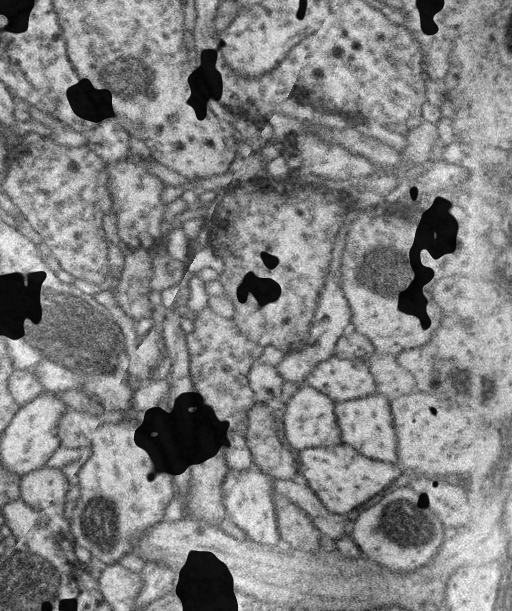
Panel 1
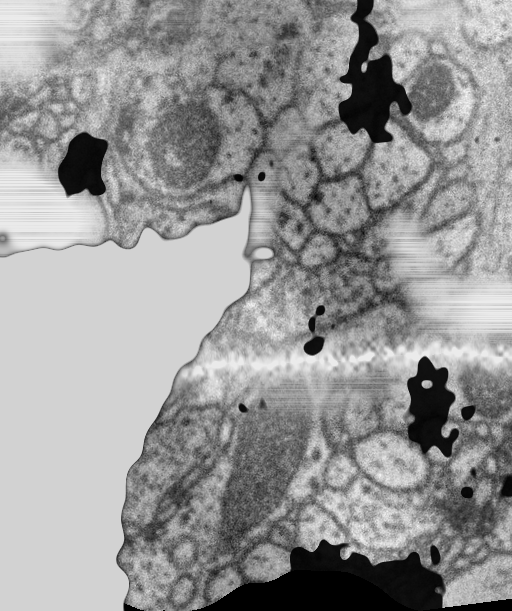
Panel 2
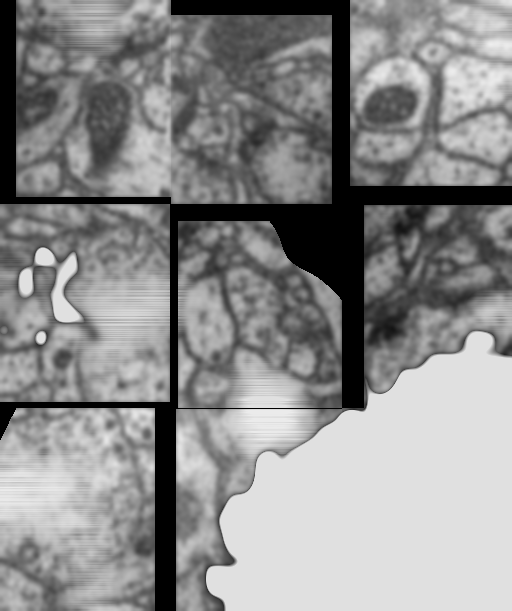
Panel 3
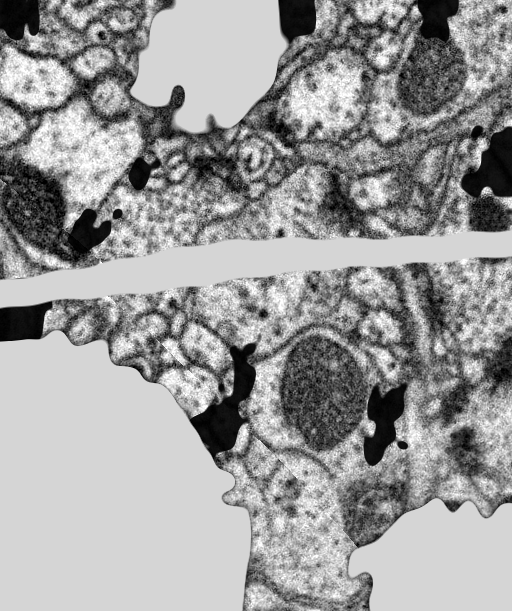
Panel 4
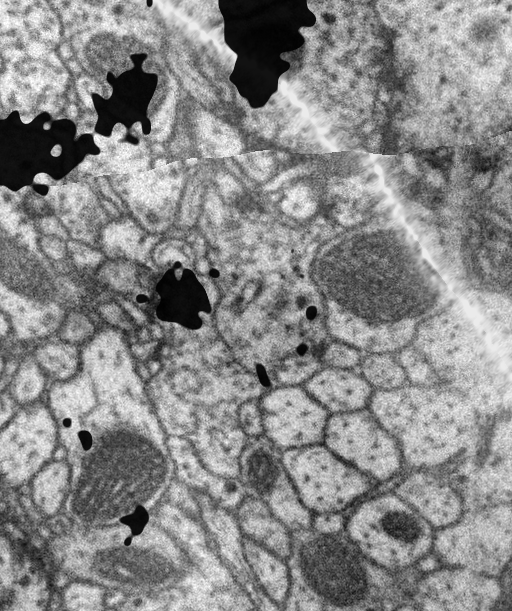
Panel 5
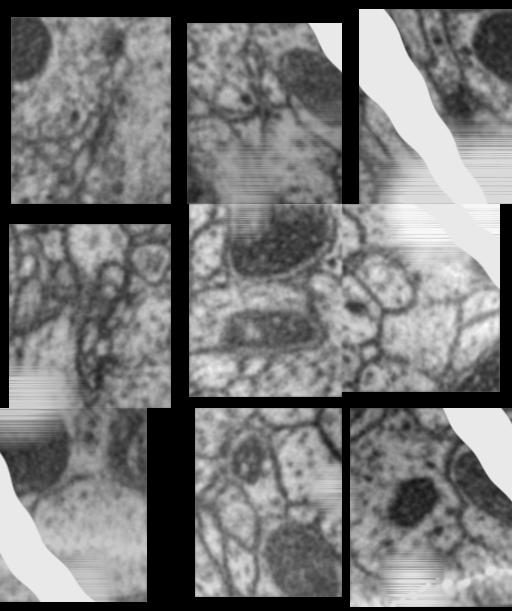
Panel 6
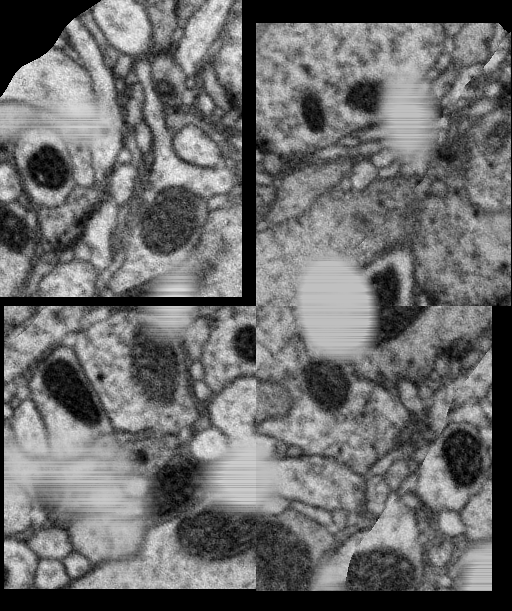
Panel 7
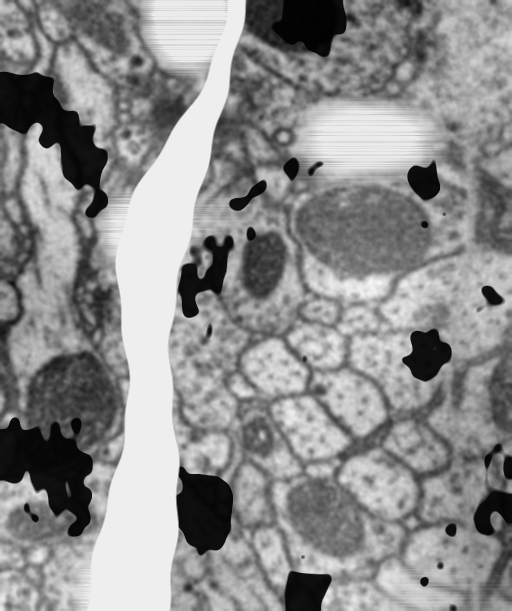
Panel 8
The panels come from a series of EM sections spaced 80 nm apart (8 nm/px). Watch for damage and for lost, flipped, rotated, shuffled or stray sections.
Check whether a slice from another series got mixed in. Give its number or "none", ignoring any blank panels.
7

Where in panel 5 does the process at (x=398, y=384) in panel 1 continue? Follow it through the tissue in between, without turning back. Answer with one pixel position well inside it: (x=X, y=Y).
(x=381, y=372)

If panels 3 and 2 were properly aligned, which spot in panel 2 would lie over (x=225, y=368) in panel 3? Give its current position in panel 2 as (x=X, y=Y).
(x=355, y=454)

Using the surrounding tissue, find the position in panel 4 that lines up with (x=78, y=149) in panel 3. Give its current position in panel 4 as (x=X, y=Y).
(x=45, y=258)

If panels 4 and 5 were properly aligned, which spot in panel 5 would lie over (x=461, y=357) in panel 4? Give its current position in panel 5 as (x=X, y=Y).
(x=367, y=127)

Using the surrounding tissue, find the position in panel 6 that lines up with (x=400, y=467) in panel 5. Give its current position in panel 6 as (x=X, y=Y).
(x=360, y=249)

